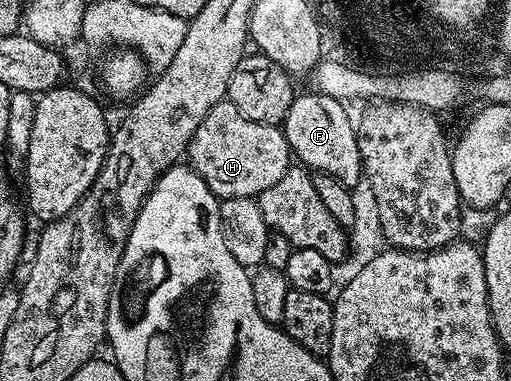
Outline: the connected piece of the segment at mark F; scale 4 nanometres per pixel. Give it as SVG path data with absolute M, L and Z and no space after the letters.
M321 93L314 95L297 94L293 98L290 109L286 113L282 130L288 150L296 155L305 168L313 172L321 171L346 185L356 189L362 183L362 168L360 154L358 153L358 137L356 136L357 124L354 122L350 111L343 107L333 97Z

